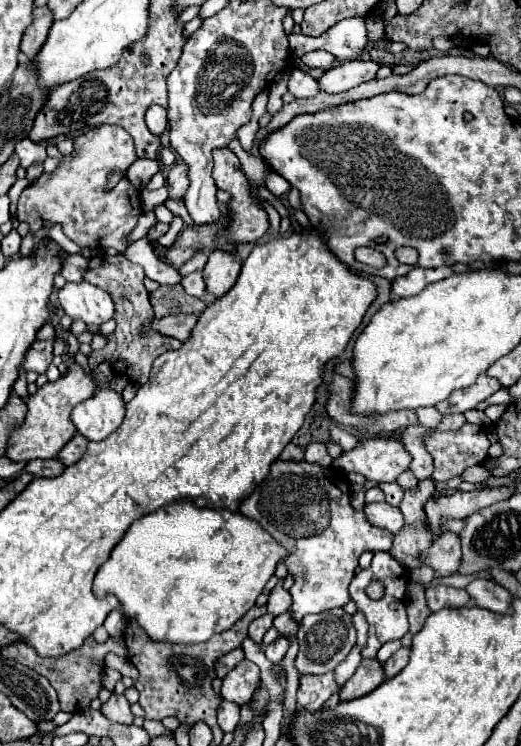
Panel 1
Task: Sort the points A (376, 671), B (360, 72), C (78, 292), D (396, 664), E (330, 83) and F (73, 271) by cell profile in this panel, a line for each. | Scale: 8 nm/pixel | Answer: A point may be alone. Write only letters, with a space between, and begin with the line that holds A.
A
B E
C
D
F

